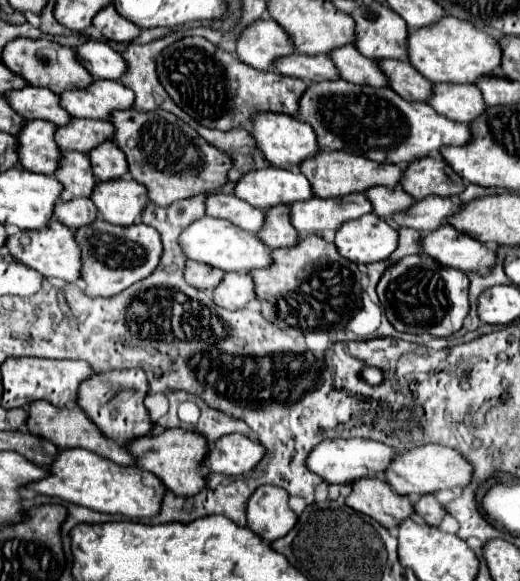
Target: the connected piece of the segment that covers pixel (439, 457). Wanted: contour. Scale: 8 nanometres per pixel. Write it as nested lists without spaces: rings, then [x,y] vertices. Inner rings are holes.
[[[428,443],[412,449],[402,449],[394,453],[394,461],[390,461],[388,469],[382,473],[386,483],[400,495],[408,495],[412,499],[424,495],[424,493],[434,493],[438,489],[452,489],[452,487],[464,487],[468,485],[472,477],[472,465],[454,449]]]

